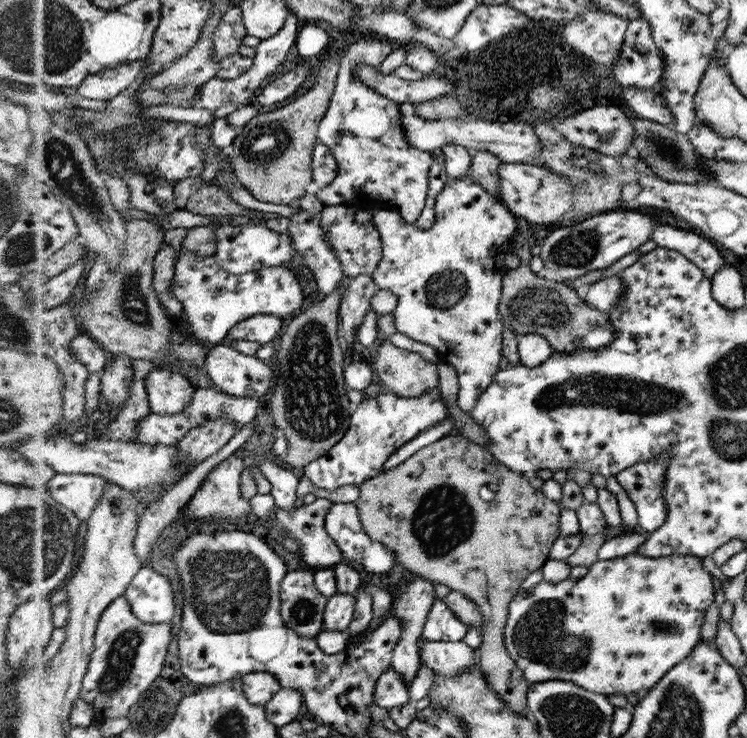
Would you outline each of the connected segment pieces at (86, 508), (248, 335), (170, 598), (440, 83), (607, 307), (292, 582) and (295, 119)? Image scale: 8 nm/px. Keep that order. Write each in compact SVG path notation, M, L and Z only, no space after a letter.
M58 474L48 484L52 497L88 522L112 480L96 474Z
M258 315L235 326L227 338L233 343L237 341L252 341L268 344L282 334L282 317L276 315Z
M143 568L127 590L134 612L150 623L172 623L178 612L174 584L154 568Z
M360 63L357 66L357 77L368 87L380 95L400 104L423 105L428 100L436 98L446 98L454 92L452 84L445 78L430 78L427 75L420 80L404 80L398 78L394 73L381 73L378 66Z
M618 275L602 278L590 285L585 302L592 303L598 310L609 313L621 302L625 289L622 277Z
M301 569L286 574L281 597L286 626L303 637L317 638L324 632L328 596L317 589L313 573Z
M319 56L320 68L316 74L316 82L306 94L300 96L294 102L276 109L275 111L264 110L256 118L253 118L244 128L241 134L237 135L233 153L233 163L237 170L239 181L258 199L264 202L275 204L277 208L281 204L290 205L300 196L304 196L306 186L310 184L310 160L313 160L314 145L318 142L318 129L320 128L322 117L329 109L334 90L337 87L337 76L341 59L328 58L324 60Z

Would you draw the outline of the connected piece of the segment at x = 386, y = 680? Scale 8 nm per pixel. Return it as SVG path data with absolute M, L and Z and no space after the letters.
M390 668L378 677L373 702L386 709L406 704L411 700L409 687L403 676L398 671Z

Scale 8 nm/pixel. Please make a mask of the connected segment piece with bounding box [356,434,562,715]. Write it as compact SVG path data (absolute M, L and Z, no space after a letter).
M460 434L446 435L418 450L396 468L384 471L359 487L360 497L356 506L364 529L372 538L393 550L398 564L413 575L465 594L478 605L482 617L482 642L477 650L481 670L488 675L489 686L497 691L510 710L516 710L520 715L529 714L530 682L505 646L505 626L509 620L509 604L519 593L522 582L549 559L553 542L561 532L560 504L546 498L540 489L532 488L522 473L502 466L492 453Z

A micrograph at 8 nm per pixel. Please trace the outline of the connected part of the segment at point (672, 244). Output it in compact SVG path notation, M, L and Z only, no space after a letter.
M660 224L658 228L655 228L651 240L654 240L658 247L676 250L687 259L693 260L698 267L705 271L710 280L718 269L726 266L716 243L702 234L697 235L692 231Z

